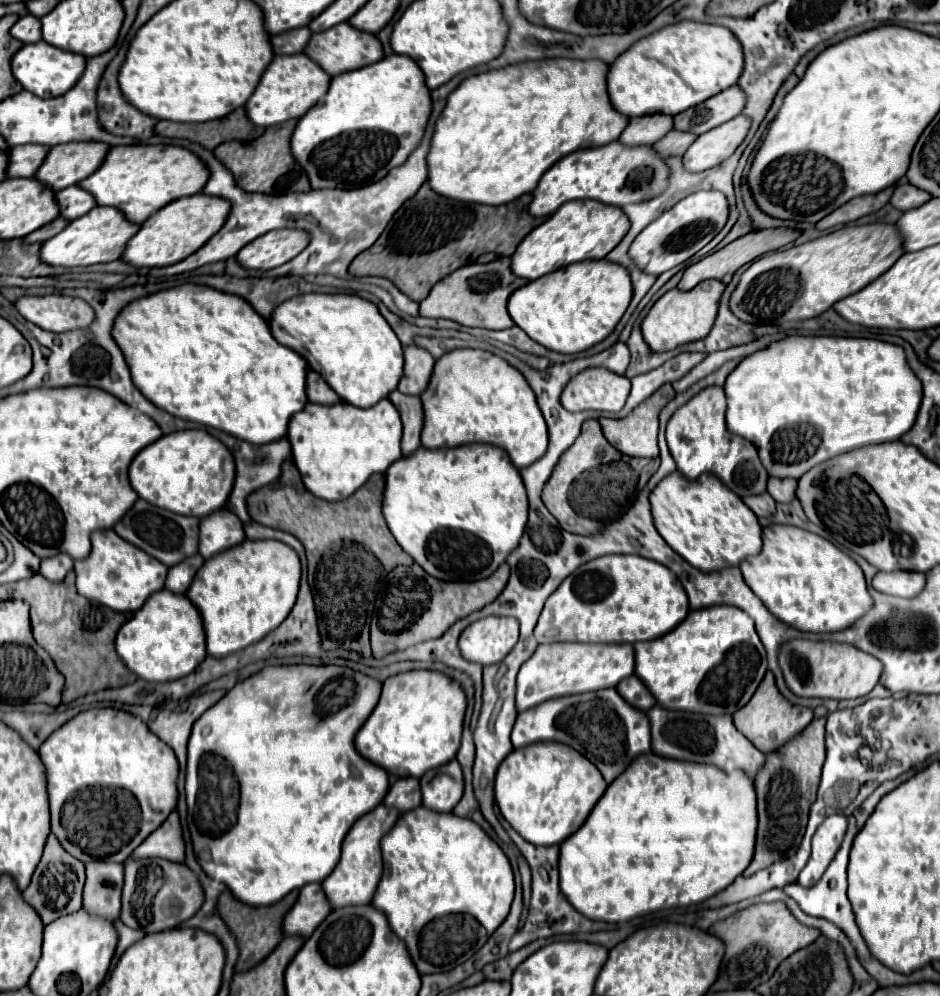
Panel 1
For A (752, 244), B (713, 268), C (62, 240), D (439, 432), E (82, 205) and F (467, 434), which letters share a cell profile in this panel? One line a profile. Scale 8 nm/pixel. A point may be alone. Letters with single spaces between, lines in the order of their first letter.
A B
C
D F
E

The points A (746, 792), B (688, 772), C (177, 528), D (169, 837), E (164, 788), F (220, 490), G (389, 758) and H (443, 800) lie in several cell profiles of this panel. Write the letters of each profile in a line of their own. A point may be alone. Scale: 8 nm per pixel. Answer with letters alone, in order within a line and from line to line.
A B
C
D
E
F
G
H

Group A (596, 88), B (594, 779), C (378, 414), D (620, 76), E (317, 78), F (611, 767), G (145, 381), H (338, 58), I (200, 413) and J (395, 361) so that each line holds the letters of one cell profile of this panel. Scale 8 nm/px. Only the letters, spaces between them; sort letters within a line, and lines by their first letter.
A
B
C
D
E
F
G I
H
J

